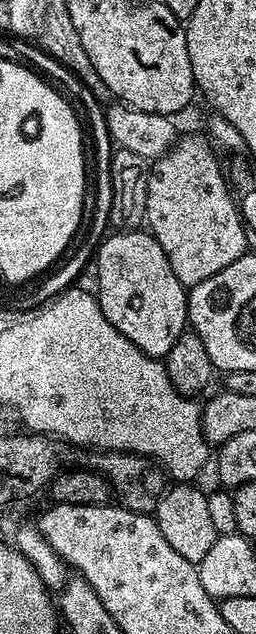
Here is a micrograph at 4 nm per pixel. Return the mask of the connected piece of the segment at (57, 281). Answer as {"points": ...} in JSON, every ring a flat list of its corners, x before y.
{"points":[[69,76,66,79,65,86,63,85,64,93,68,95,72,105,79,111,80,117,83,119,84,129,87,131,87,150,89,153,87,166,92,173,87,178,87,189,83,200,83,208,81,209,81,219,75,228,69,247,61,254,56,265,48,271,47,276,42,277,36,283,38,286,33,290,34,296,38,298,36,301,41,304,70,289,78,281,80,275,94,261,97,247,101,245,107,231,110,229,109,213,111,212,113,189,111,188,111,176,109,175,111,139,107,128,107,120,105,119,106,107,98,102,97,97,90,90,86,90,84,84,77,78]]}

